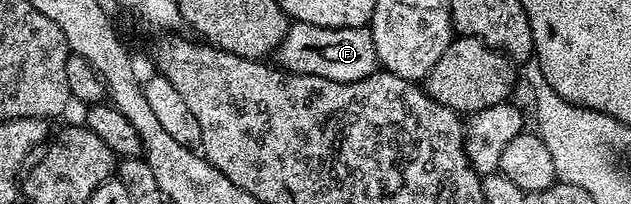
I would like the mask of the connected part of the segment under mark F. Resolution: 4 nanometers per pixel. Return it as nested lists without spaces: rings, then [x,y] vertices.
[[[292,21],[287,27],[285,40],[277,51],[278,65],[290,74],[312,74],[325,80],[338,82],[356,82],[376,73],[379,66],[377,48],[370,29],[357,28],[321,28],[317,24],[305,24]]]

